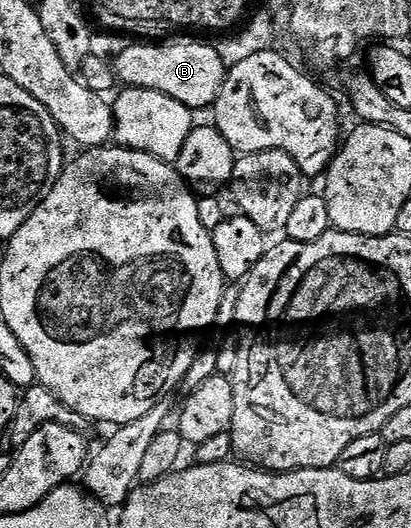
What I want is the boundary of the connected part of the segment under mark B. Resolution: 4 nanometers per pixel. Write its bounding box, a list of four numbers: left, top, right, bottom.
[115,44,227,110]

